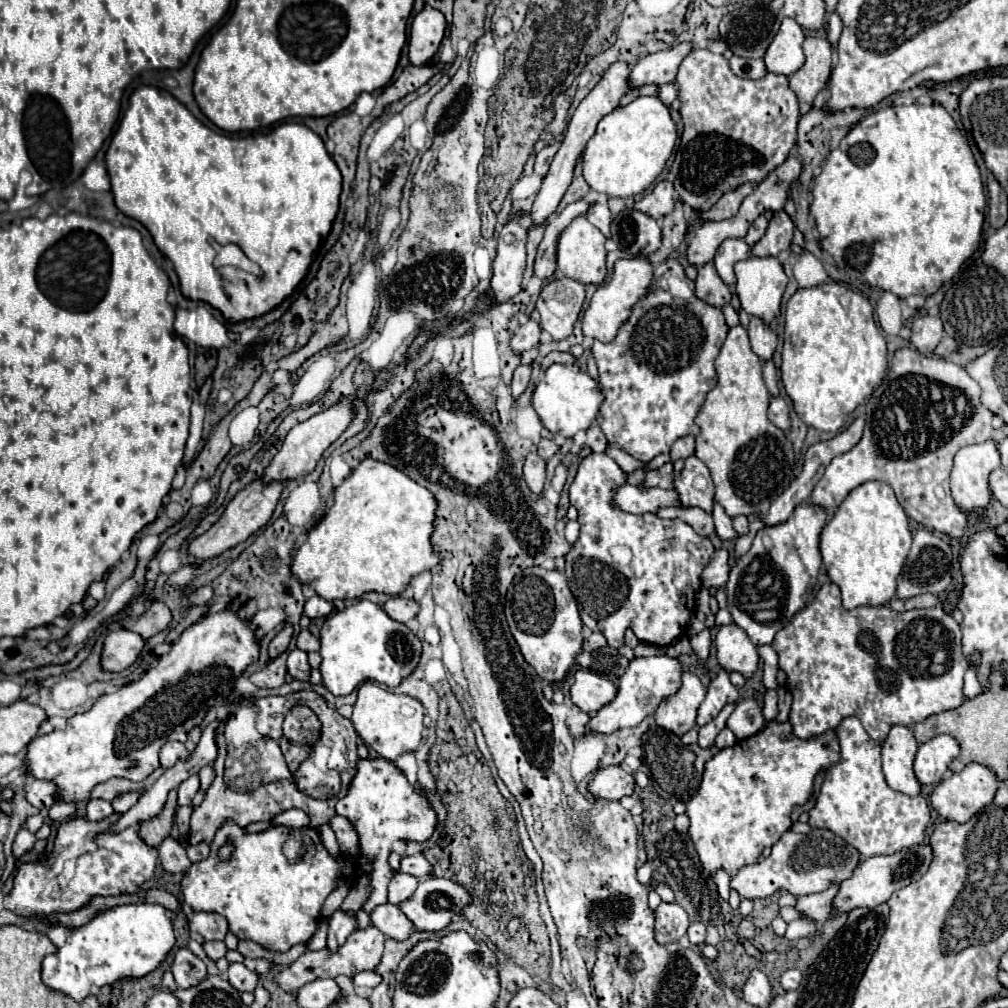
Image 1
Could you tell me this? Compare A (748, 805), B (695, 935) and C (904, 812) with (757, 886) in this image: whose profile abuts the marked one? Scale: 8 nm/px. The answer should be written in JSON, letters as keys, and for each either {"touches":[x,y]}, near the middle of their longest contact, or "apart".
{"A":{"touches":[744,865]},"B":"apart","C":{"touches":[841,837]}}

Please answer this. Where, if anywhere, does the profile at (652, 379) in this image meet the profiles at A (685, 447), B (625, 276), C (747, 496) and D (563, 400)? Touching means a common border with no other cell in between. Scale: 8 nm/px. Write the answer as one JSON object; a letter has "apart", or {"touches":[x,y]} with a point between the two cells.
{"A":{"touches":[680,437]},"B":{"touches":[630,311]},"C":{"touches":[712,387]},"D":{"touches":[601,402]}}

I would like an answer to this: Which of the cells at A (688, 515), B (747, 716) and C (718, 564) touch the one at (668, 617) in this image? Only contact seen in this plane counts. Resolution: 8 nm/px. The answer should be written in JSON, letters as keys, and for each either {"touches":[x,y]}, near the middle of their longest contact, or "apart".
{"A":{"touches":[685,523]},"B":"apart","C":{"touches":[705,566]}}

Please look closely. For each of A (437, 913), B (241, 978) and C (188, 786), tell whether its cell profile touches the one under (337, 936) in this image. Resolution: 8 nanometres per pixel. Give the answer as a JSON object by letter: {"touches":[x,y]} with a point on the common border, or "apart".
{"A":"apart","B":"apart","C":"apart"}

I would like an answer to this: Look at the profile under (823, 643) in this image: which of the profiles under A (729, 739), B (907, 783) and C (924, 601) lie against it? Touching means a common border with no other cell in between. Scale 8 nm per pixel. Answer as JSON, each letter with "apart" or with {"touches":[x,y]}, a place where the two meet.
{"A":"apart","B":{"touches":[894,725]},"C":{"touches":[923,608]}}

